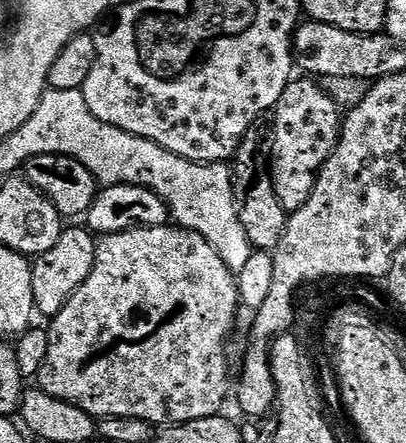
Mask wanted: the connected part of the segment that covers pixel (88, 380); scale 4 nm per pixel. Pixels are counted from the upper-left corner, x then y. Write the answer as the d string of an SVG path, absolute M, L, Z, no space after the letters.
M169 223L166 225L143 225L140 229L127 229L121 233L109 233L101 236L96 246L96 262L90 271L90 275L86 279L86 283L82 283L82 287L78 287L78 291L74 291L74 295L66 303L66 307L62 307L62 311L58 311L58 315L51 318L50 328L48 329L50 352L46 355L46 363L40 372L38 387L42 391L46 391L48 395L54 395L54 399L62 399L66 403L76 405L82 411L89 413L93 419L103 419L105 417L133 417L134 419L142 419L153 427L167 427L169 425L185 425L188 421L197 421L198 419L217 416L217 414L223 410L220 408L223 407L224 400L228 397L228 336L231 335L232 328L236 325L236 312L241 312L241 309L242 304L240 302L240 287L237 274L224 262L222 255L220 255L213 245L202 235L189 229L182 229L175 223Z

